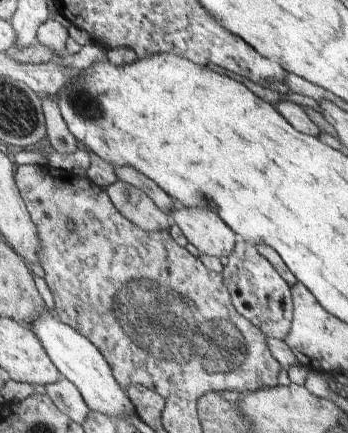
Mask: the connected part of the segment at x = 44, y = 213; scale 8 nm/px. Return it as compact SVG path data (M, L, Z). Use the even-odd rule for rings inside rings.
M20 164L16 169L16 182L41 237L43 247L39 252L39 263L45 271L46 275L44 278L53 294L55 301L54 313L58 319L75 329L78 333L81 333L100 350L100 353L102 353L113 369L117 382L123 388L126 389L130 384L142 384L148 389L159 393L166 403L169 401L172 401L172 403L178 403L178 401L188 401L190 403L192 401L194 403L200 397L208 395L209 392L234 390L249 393L262 388L278 387L278 371L280 371L281 362L270 353L265 333L248 318L238 313L233 304L232 295L225 284L224 275L211 270L200 257L195 257L185 247L181 247L170 236L169 230L150 232L143 230L141 226L134 225L110 201L105 190L92 181L89 182L89 199L86 199L86 195L80 193L82 189L75 188L76 183L82 183L82 181L79 181L79 178L74 176L74 171L72 170L52 168L49 165ZM68 221L72 221L72 225L74 225L72 229L68 229Z

